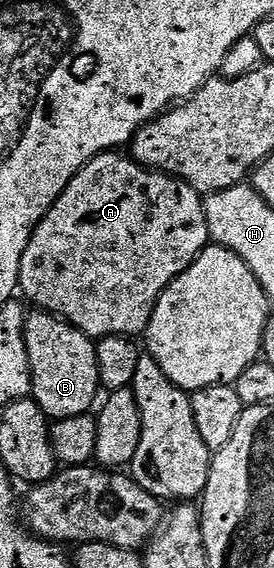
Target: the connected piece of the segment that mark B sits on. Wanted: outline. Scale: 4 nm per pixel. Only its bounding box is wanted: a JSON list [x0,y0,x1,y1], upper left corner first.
[23,310,101,421]

